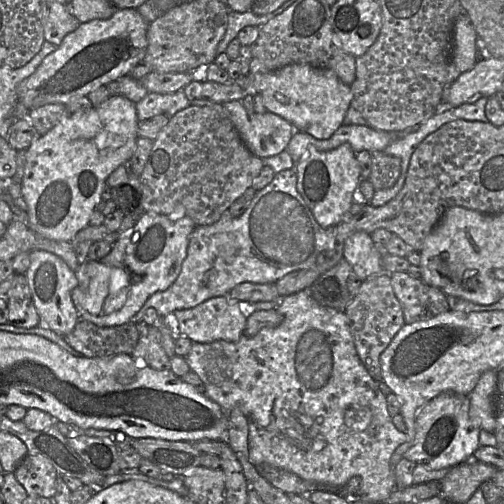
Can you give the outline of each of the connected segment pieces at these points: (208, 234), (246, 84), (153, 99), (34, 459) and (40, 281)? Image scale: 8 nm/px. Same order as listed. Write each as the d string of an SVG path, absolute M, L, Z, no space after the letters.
M295 168L282 170L274 175L266 187L256 191L241 216L233 217L227 209L215 223L196 226L190 235L187 255L178 277L168 289L156 292L147 299L133 317L133 323L143 322L145 312L149 308L154 308L160 318L172 319L176 310L193 308L211 298L227 296L234 287L243 282L275 283L293 271L316 265L317 255L324 250L331 250L333 244L334 228L320 226L298 192Z
M290 64L287 65L279 70L276 70L274 72L266 73L266 74L260 74L260 73L249 73L247 76L240 76L236 80L230 80L236 84L238 84L241 88L248 91L248 93L255 93L260 94L263 99L263 103L267 109L267 111L277 114L287 120L291 125L293 126L293 130L295 131L301 131L305 132L307 134L310 134L316 139L328 139L330 138L335 131L343 124L343 120L345 118L346 112L349 109L352 101L352 92L349 85L344 84L335 74L334 71L327 69L327 68L320 68L320 67L314 67L308 64Z
M178 90L169 94L148 93L135 106L138 120L144 121L161 114L172 117L191 103L183 90Z
M27 454L13 473L29 496L53 499L56 493L57 472L41 456Z
M34 250L30 252L30 265L25 275L40 317L39 325L62 337L69 334L79 317L72 301L72 291L78 286L76 273L57 255L45 250Z

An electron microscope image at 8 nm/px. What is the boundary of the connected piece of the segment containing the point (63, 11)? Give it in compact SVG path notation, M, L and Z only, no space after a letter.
M59 2L47 4L44 21L44 39L56 46L60 45L64 37L74 31L80 22L71 13L71 7Z

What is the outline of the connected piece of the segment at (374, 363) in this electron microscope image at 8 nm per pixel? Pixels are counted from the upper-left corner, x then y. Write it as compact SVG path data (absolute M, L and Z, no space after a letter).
M384 271L362 281L357 294L344 312L362 363L375 381L383 382L381 353L405 324L402 307L394 294L390 273Z

